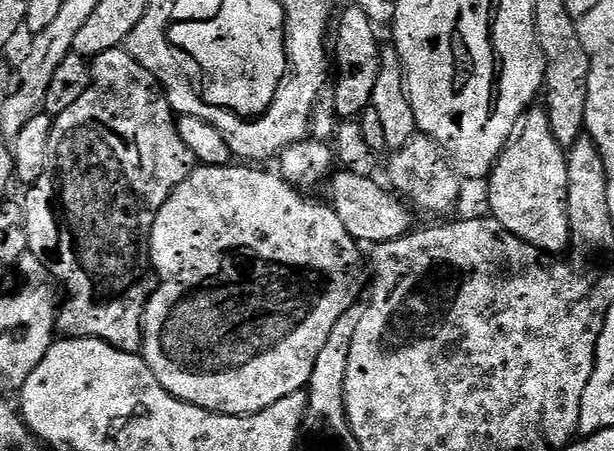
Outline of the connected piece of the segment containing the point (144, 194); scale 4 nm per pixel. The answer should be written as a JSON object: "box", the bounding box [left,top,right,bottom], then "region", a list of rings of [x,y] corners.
{"box":[22,46,198,353],"region":[[[123,46],[106,49],[101,55],[95,56],[91,60],[90,66],[92,84],[88,86],[86,93],[82,93],[82,97],[78,97],[78,101],[74,101],[74,105],[70,105],[70,109],[66,109],[53,118],[50,145],[48,146],[49,168],[39,181],[27,188],[28,196],[22,199],[22,206],[26,213],[28,250],[34,257],[38,257],[42,266],[52,274],[53,280],[62,288],[63,294],[64,291],[68,294],[68,304],[65,307],[63,304],[59,308],[56,317],[56,326],[61,336],[74,339],[101,339],[114,345],[120,351],[136,353],[144,345],[144,310],[148,304],[148,297],[154,290],[154,268],[152,266],[152,246],[150,245],[154,221],[158,217],[158,209],[162,209],[162,205],[166,205],[172,190],[178,185],[182,185],[182,181],[186,181],[186,177],[190,177],[190,173],[196,170],[198,164],[194,153],[190,153],[190,149],[186,149],[186,141],[182,141],[182,137],[178,133],[176,128],[178,119],[172,106],[168,104],[168,95],[164,92],[164,88],[127,49]]]}

